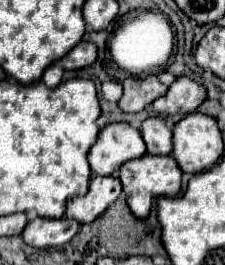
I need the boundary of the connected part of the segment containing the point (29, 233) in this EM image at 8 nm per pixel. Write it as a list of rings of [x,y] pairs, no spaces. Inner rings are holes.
[[[34,218],[22,232],[22,238],[36,248],[64,246],[74,238],[78,228],[80,224],[74,218]]]

